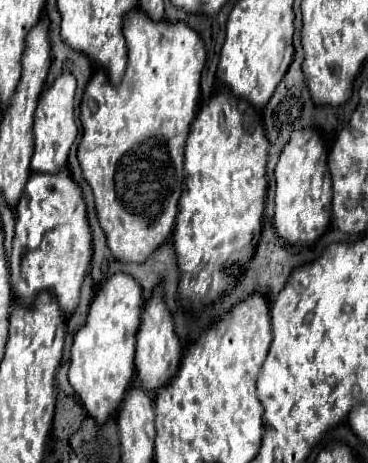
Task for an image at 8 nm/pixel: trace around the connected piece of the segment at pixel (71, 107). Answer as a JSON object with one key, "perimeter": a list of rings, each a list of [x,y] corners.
{"perimeter":[[[59,76],[55,84],[47,90],[43,90],[39,98],[39,106],[35,110],[35,154],[31,158],[31,170],[33,172],[57,172],[67,170],[67,158],[69,150],[79,134],[79,118],[75,116],[75,76]]]}

